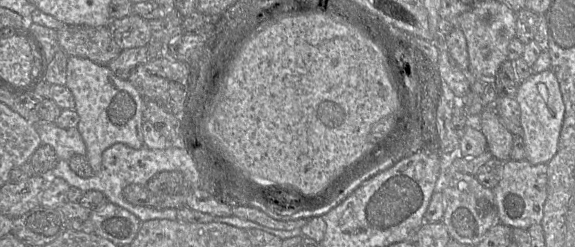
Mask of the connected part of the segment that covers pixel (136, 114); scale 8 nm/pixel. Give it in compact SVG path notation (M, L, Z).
M69 56L66 86L75 98L75 111L79 115L77 129L86 145L86 158L95 173L102 167L102 154L116 143L134 149L144 146L143 97L133 84L113 73L107 65Z

